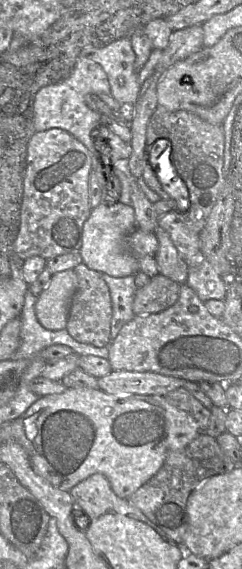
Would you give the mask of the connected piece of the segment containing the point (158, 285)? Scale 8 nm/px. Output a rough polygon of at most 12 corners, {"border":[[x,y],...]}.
{"border":[[159,274],[136,290],[135,316],[162,312],[177,302],[180,284]]}

